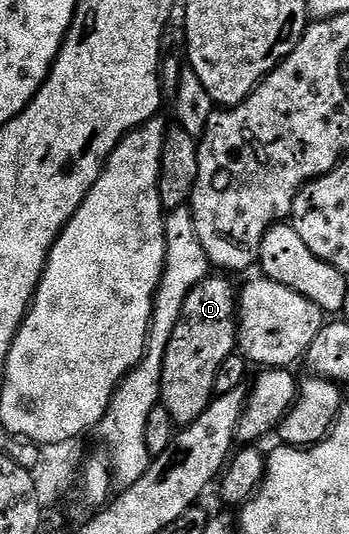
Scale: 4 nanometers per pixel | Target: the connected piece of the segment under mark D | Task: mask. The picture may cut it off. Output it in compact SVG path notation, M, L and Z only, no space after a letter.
M210 275L204 277L187 295L179 323L171 331L171 343L167 343L167 355L163 355L163 379L161 400L167 411L171 411L174 426L184 427L195 423L203 411L213 402L215 375L223 367L223 359L234 356L237 344L237 323L239 320L239 293L228 281L228 276Z

